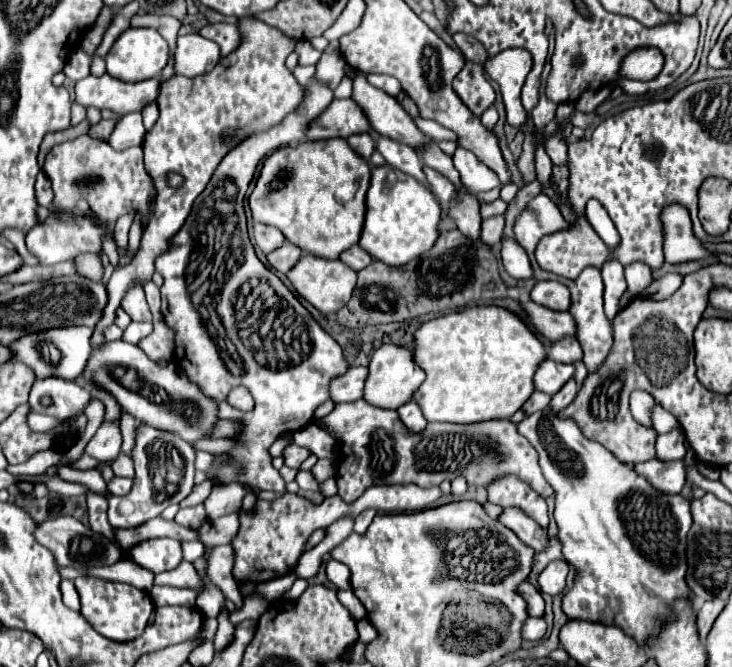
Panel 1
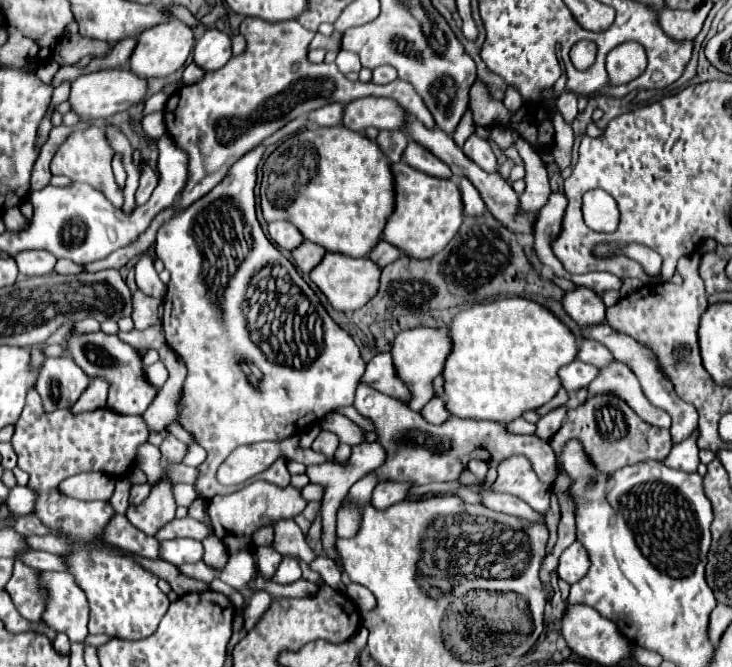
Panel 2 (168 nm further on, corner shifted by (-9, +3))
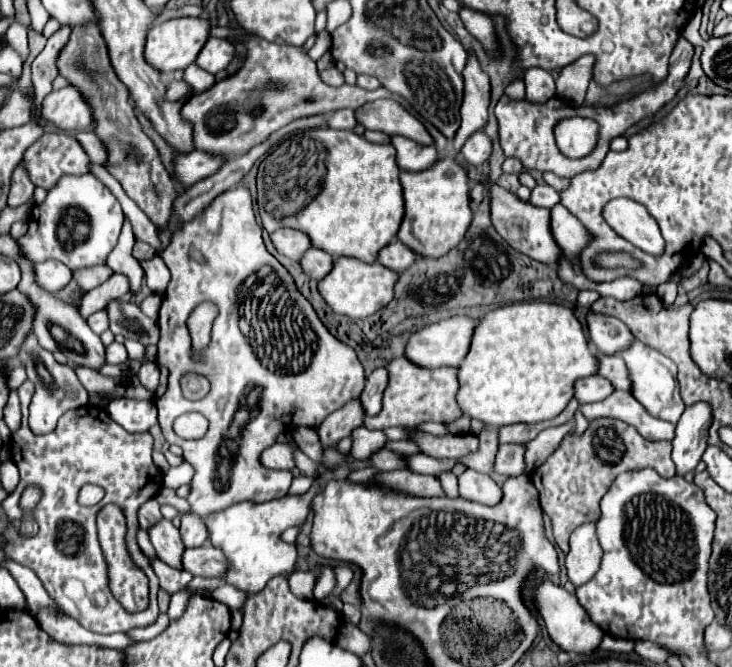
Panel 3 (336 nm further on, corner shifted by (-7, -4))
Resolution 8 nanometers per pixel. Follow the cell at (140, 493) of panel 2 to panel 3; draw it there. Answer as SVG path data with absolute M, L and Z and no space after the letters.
M155 499L153 501L145 501L145 505L141 505L141 509L137 511L137 519L139 519L139 525L147 531L155 521L161 519L159 503Z

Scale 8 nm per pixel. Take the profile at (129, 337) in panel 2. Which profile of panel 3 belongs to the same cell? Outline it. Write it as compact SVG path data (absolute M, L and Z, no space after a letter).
M111 343L111 345L107 347L107 363L119 365L119 363L123 363L125 359L127 359L127 351L125 351L125 347L123 347L121 343Z

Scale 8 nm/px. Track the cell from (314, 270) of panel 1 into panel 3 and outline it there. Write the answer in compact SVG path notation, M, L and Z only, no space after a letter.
M337 257L329 277L323 277L317 289L335 313L347 315L351 319L361 319L373 315L393 299L395 281L397 281L397 273L383 267L381 263L367 265L363 261L353 261L351 257Z

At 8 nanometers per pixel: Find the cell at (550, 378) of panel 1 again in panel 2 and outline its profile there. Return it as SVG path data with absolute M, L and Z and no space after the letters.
M575 360L567 366L563 366L563 370L559 370L559 376L563 378L563 388L567 392L577 392L579 388L587 388L591 384L591 380L595 380L599 374L599 370L595 370L595 366L587 366L581 360Z

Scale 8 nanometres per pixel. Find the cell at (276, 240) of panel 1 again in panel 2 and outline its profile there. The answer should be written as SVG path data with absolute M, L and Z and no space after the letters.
M271 222L269 224L271 240L283 250L295 250L303 242L303 234L291 222Z

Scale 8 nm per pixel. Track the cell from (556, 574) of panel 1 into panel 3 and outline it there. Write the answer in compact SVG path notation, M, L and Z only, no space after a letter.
M595 523L581 525L571 535L571 549L565 559L569 581L579 587L589 581L601 563L601 547L595 535Z

